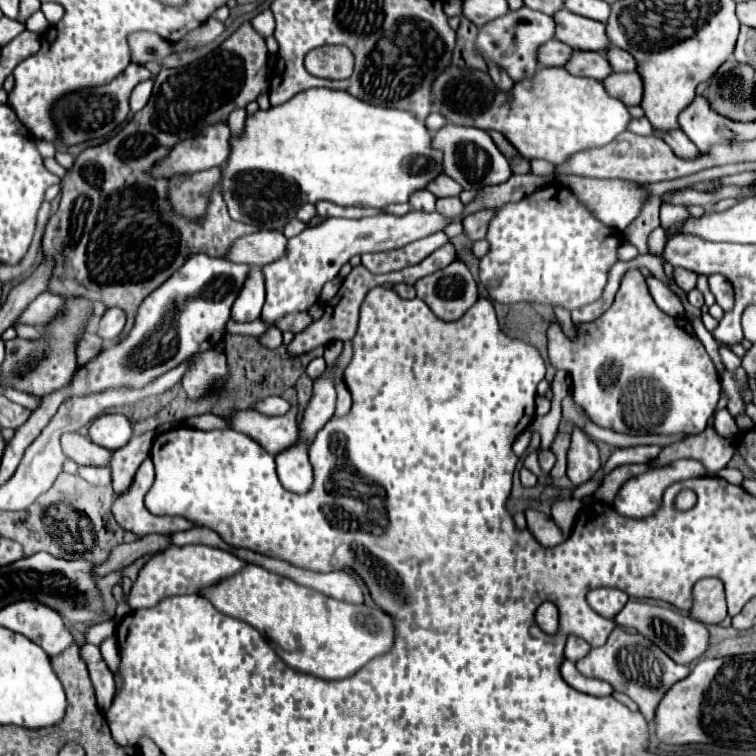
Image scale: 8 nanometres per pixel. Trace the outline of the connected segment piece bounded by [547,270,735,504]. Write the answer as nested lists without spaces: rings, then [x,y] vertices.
[[[629,270],[623,276],[613,306],[595,322],[579,324],[579,336],[575,342],[563,336],[557,322],[549,326],[551,364],[555,366],[557,362],[559,368],[573,374],[573,400],[597,426],[621,434],[697,434],[679,444],[662,448],[653,464],[629,464],[609,472],[594,493],[597,501],[611,504],[629,478],[651,468],[669,466],[673,460],[693,458],[701,462],[711,476],[723,470],[731,460],[735,452],[733,442],[717,436],[713,428],[705,428],[721,398],[721,384],[713,360],[695,336],[693,328],[685,326],[687,323],[684,317],[673,318],[661,312],[649,294],[645,276],[639,270]]]

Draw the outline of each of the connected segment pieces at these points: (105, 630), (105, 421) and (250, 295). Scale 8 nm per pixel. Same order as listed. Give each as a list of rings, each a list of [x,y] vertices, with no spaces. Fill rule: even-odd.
[[[109,620],[109,622],[101,622],[101,624],[89,626],[85,630],[85,640],[99,646],[107,636],[113,636],[113,634],[115,634],[115,620]]]
[[[103,414],[93,420],[89,438],[107,450],[119,450],[133,438],[133,428],[123,414]]]
[[[253,268],[239,298],[231,308],[231,318],[235,322],[253,322],[259,318],[265,302],[265,282],[259,268]]]

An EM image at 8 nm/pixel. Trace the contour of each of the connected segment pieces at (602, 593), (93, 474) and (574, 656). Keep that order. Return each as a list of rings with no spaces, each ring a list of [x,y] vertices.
[[[601,586],[601,588],[595,588],[587,594],[587,602],[589,606],[605,616],[605,618],[615,618],[619,614],[619,610],[625,606],[625,602],[629,600],[629,596],[619,590],[619,588],[607,588],[607,586]]]
[[[79,466],[79,476],[85,478],[89,484],[95,486],[109,486],[111,484],[111,470],[99,466]]]
[[[569,634],[569,640],[565,644],[565,658],[569,658],[571,662],[577,662],[579,658],[583,658],[587,652],[589,652],[589,644],[573,634]]]

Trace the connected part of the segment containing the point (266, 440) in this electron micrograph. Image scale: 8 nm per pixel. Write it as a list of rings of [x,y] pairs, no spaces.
[[[293,406],[285,416],[265,416],[255,410],[245,410],[235,414],[235,418],[231,420],[231,428],[251,436],[269,454],[277,456],[279,452],[295,446],[299,440],[295,416],[297,406]]]

